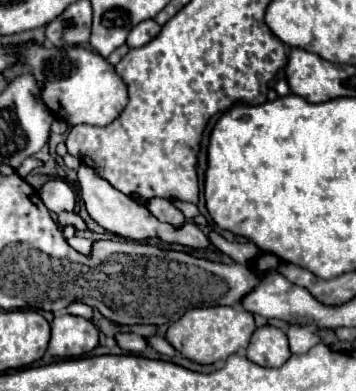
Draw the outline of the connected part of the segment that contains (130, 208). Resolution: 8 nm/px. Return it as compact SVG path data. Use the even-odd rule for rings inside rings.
M80 166L78 170L78 182L80 182L80 188L82 188L82 200L86 204L86 210L90 214L92 220L96 220L104 230L108 232L114 232L116 236L122 236L122 238L130 238L134 242L144 242L144 240L152 240L152 238L158 238L166 244L178 244L178 246L184 246L184 248L192 248L192 250L212 250L212 242L208 240L208 236L204 236L194 224L190 222L184 222L182 226L172 226L168 222L160 222L158 218L154 218L148 208L144 204L138 204L134 202L130 196L118 192L116 188L108 186L108 182L104 182L96 170L88 168L88 166Z

